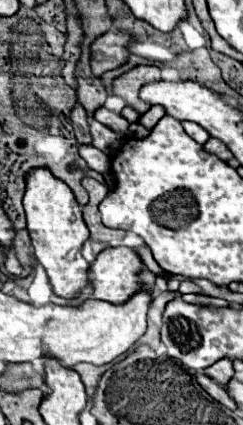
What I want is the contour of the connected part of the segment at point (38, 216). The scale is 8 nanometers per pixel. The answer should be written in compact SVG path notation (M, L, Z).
M38 166L26 174L24 210L36 260L44 266L54 292L58 296L72 298L88 284L88 262L80 250L88 240L88 226L82 218L82 208L78 206L72 190L62 180L58 180L58 176L50 174L50 170L44 166Z

